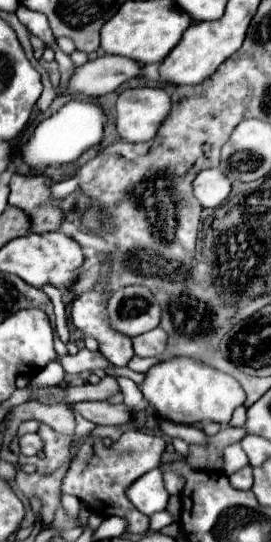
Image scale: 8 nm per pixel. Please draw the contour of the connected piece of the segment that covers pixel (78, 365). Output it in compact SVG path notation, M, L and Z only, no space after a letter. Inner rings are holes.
M82 348L76 356L60 356L60 362L68 374L82 374L82 372L94 372L96 368L112 368L112 364L102 356L102 352L92 352Z

